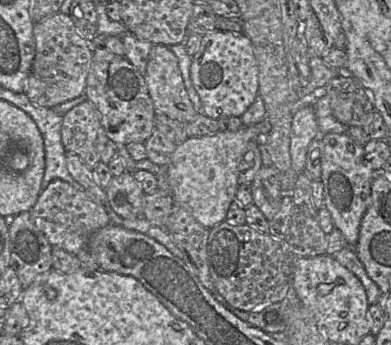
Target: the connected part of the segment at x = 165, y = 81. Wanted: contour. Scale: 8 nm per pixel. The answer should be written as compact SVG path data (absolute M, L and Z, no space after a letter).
M152 46L144 79L155 113L183 123L197 117L198 112L184 87L178 59L168 46Z

